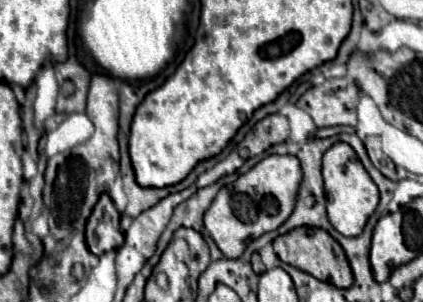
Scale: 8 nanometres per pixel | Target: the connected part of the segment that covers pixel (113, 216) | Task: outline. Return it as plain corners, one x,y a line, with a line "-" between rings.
101,194
99,202
93,208
93,214
85,226
87,246
95,256
111,252
121,246
123,234
119,232
119,214
107,194

